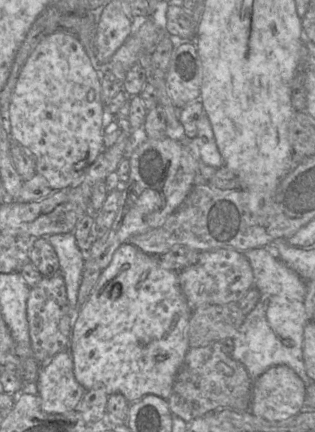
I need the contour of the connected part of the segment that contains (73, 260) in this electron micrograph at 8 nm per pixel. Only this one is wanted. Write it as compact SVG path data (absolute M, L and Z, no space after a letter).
M73 233L54 234L44 238L48 240L58 256L69 306L73 312L76 312L78 310L78 293L84 269L85 253L79 249Z

